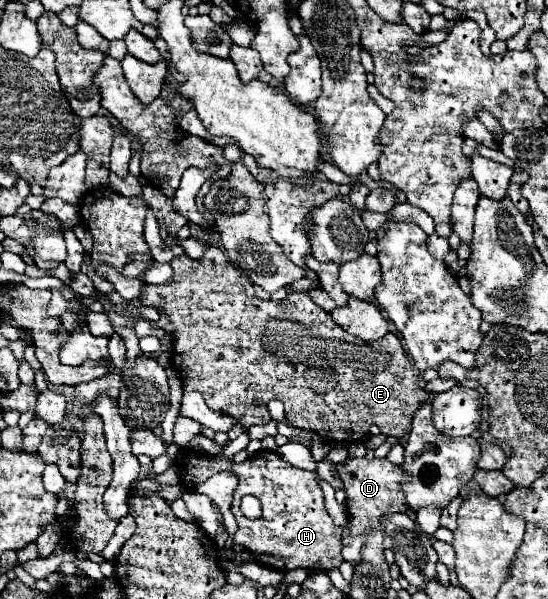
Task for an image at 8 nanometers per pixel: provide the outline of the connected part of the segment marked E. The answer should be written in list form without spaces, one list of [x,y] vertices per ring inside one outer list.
[[[208,245],[206,247],[206,253],[202,259],[194,261],[190,259],[188,255],[180,255],[180,257],[174,257],[170,261],[172,269],[174,269],[174,275],[172,279],[166,283],[166,285],[142,285],[142,291],[140,291],[140,301],[144,307],[154,307],[158,309],[158,313],[164,313],[168,315],[170,323],[174,325],[174,331],[172,331],[172,337],[174,337],[174,353],[172,353],[172,363],[178,371],[178,377],[182,381],[182,389],[184,391],[200,391],[206,399],[206,405],[212,409],[212,411],[220,411],[220,413],[226,413],[230,417],[234,417],[238,423],[242,423],[246,429],[252,427],[252,425],[264,425],[270,421],[270,415],[268,415],[268,409],[266,409],[266,403],[270,399],[280,399],[284,403],[284,411],[286,411],[286,421],[294,427],[302,427],[302,429],[308,429],[308,431],[316,431],[322,439],[326,441],[336,441],[336,443],[356,443],[356,441],[362,441],[370,427],[372,425],[378,425],[380,433],[382,435],[392,435],[392,437],[406,437],[408,431],[410,431],[410,423],[412,423],[412,417],[416,413],[416,409],[420,407],[420,401],[426,401],[428,399],[428,391],[424,391],[418,383],[418,375],[400,343],[400,339],[396,335],[386,335],[382,337],[380,341],[376,343],[364,343],[360,341],[360,337],[352,337],[348,335],[340,325],[334,323],[334,319],[330,317],[330,313],[322,311],[318,305],[314,305],[314,301],[308,297],[308,293],[290,293],[284,301],[262,301],[256,297],[254,293],[254,285],[250,283],[250,279],[246,279],[246,275],[242,275],[224,255],[222,249],[218,247],[212,247]]]

